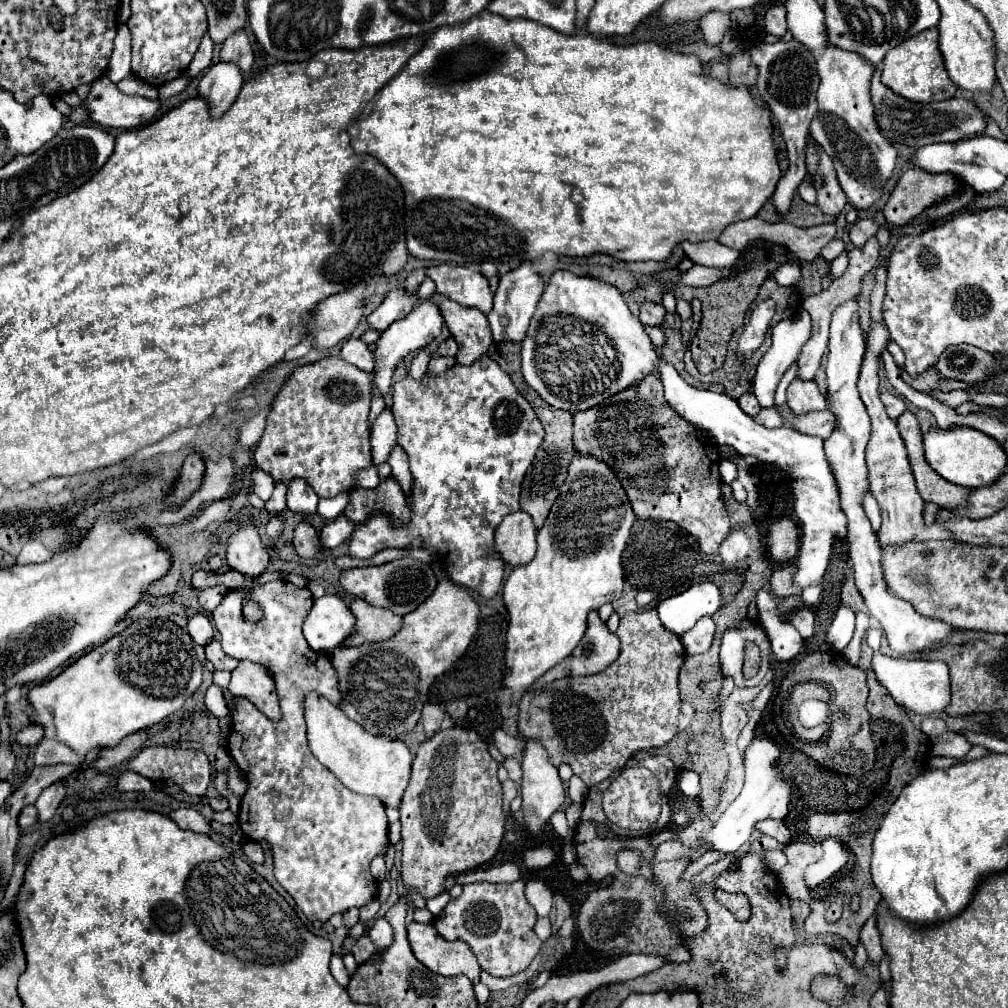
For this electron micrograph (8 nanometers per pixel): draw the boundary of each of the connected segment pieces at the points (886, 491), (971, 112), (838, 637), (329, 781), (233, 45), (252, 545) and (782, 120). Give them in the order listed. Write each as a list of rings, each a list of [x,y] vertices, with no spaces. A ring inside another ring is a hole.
[[[872,323],[872,329],[868,333],[868,347],[860,371],[860,381],[858,381],[858,391],[860,397],[866,405],[866,411],[872,419],[872,435],[866,447],[866,463],[868,463],[868,481],[870,481],[870,491],[876,495],[876,501],[882,509],[882,527],[878,531],[878,543],[880,545],[902,545],[906,541],[928,541],[928,539],[950,539],[950,533],[944,529],[928,529],[924,527],[922,519],[922,509],[924,501],[918,495],[914,477],[912,477],[912,467],[908,461],[906,447],[902,443],[902,437],[898,433],[896,423],[886,415],[882,403],[880,403],[880,393],[878,393],[878,367],[880,367],[880,353],[886,349],[890,335],[886,325],[876,325]]]
[[[874,69],[872,75],[872,103],[876,111],[876,123],[880,127],[880,133],[892,141],[902,143],[908,147],[922,147],[928,143],[940,143],[940,141],[962,141],[964,137],[972,137],[984,131],[984,113],[966,99],[948,99],[938,103],[914,103],[900,95],[896,95],[890,87],[886,87],[880,81],[882,71]]]
[[[840,603],[830,631],[832,631],[830,633],[830,645],[836,651],[842,651],[854,633],[854,611],[852,611],[852,607],[846,607]]]
[[[272,581],[252,591],[230,589],[222,603],[212,611],[214,627],[222,635],[222,649],[230,657],[250,659],[258,665],[264,665],[276,683],[276,693],[280,699],[282,717],[280,721],[270,721],[264,713],[260,713],[248,699],[234,697],[228,707],[228,737],[226,749],[234,763],[238,763],[240,771],[246,775],[248,789],[242,797],[240,805],[240,829],[248,839],[260,841],[266,839],[272,845],[274,853],[274,875],[278,883],[292,895],[298,909],[310,919],[328,921],[334,913],[344,913],[352,907],[364,907],[378,895],[378,881],[370,875],[370,863],[378,855],[386,855],[388,841],[388,817],[386,807],[374,797],[358,797],[348,791],[334,775],[328,771],[308,749],[306,741],[306,719],[304,719],[304,699],[308,693],[316,691],[332,705],[344,701],[338,689],[338,675],[332,665],[328,653],[316,653],[308,647],[302,635],[302,623],[312,609],[312,593],[308,587],[296,587],[288,581]],[[252,599],[260,611],[262,619],[256,623],[248,623],[244,619],[244,603]]]
[[[238,31],[238,33],[234,33],[232,37],[228,37],[228,39],[222,43],[220,61],[238,65],[238,69],[240,69],[242,73],[248,73],[248,71],[250,71],[252,61],[254,61],[254,55],[252,55],[252,47],[250,47],[250,43],[248,43],[246,31]]]
[[[252,521],[242,523],[238,531],[228,537],[226,563],[230,569],[236,569],[248,577],[258,577],[266,569],[268,561],[268,553]]]
[[[778,41],[774,45],[758,43],[756,47],[752,47],[750,53],[752,53],[752,61],[758,67],[756,91],[768,103],[772,115],[778,121],[778,129],[784,137],[784,143],[788,147],[790,169],[778,181],[778,187],[776,187],[776,193],[774,193],[774,205],[780,213],[784,213],[784,211],[790,209],[792,195],[798,189],[798,185],[800,185],[800,181],[804,179],[804,173],[806,173],[804,149],[806,149],[806,137],[808,137],[812,117],[818,111],[818,105],[816,105],[818,73],[816,73],[816,65],[814,65],[810,53],[806,49],[798,49],[796,41],[790,41],[790,43]]]

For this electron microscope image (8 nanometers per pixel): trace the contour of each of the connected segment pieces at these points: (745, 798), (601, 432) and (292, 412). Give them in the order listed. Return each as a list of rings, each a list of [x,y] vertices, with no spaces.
[[[754,737],[744,751],[744,767],[746,767],[746,783],[740,797],[724,811],[724,815],[704,833],[704,843],[714,851],[734,853],[748,841],[754,825],[764,819],[784,819],[788,813],[788,805],[794,795],[792,783],[788,783],[780,775],[780,747],[768,737]]]
[[[658,371],[648,373],[636,387],[616,393],[600,407],[574,413],[574,447],[580,455],[596,455],[612,467],[640,519],[678,523],[696,537],[706,555],[716,553],[726,539],[730,523],[722,501],[718,445],[666,403]]]
[[[324,357],[316,363],[296,367],[286,385],[276,395],[272,411],[266,419],[266,429],[260,443],[254,449],[256,467],[272,475],[274,479],[284,481],[286,485],[294,477],[306,479],[312,489],[320,497],[334,497],[342,491],[354,489],[354,473],[362,467],[372,465],[370,455],[370,425],[368,425],[368,411],[370,411],[370,391],[372,391],[372,375],[364,373],[340,357]]]

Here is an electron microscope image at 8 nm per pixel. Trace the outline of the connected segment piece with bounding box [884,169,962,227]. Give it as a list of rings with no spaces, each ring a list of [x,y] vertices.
[[[908,169],[884,205],[886,221],[894,227],[906,225],[906,221],[916,217],[918,211],[926,209],[930,203],[938,203],[956,193],[960,183],[962,181],[950,173],[932,175],[920,169]]]

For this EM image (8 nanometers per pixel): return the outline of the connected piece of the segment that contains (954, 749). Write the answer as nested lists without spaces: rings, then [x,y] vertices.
[[[946,731],[934,739],[934,743],[930,747],[930,755],[946,755],[946,757],[960,759],[960,757],[968,755],[970,749],[972,749],[972,745],[960,733]]]

